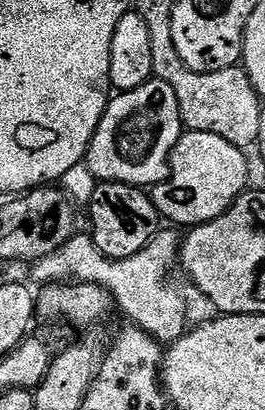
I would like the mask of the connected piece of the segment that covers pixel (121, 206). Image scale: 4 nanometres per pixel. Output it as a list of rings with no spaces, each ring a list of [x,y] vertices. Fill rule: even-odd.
[[[97,182],[94,187],[93,195],[89,198],[89,222],[93,225],[91,237],[95,249],[111,259],[134,256],[143,251],[157,230],[163,226],[163,219],[155,208],[152,197],[142,187],[128,186],[122,182]]]

